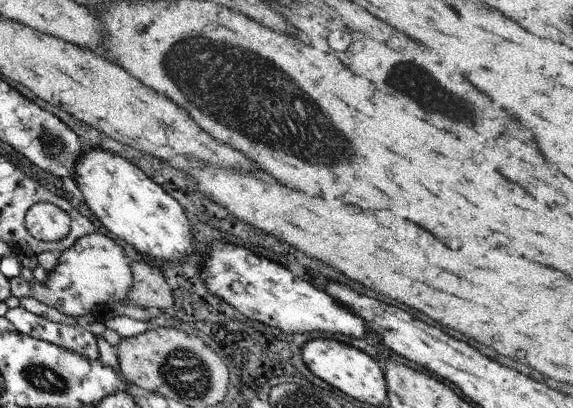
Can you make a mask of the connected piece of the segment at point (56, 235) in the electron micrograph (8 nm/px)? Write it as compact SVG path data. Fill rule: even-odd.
M37 201L24 215L27 233L37 240L53 242L63 239L69 233L71 219L57 205L47 201Z

